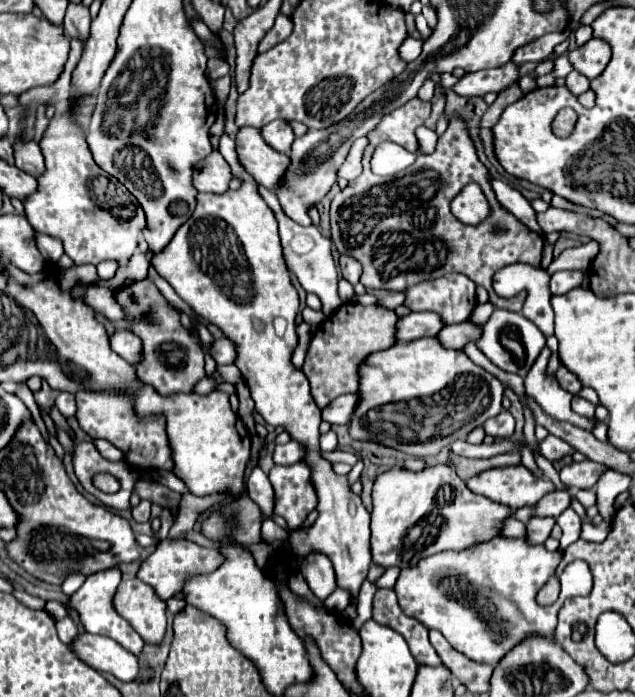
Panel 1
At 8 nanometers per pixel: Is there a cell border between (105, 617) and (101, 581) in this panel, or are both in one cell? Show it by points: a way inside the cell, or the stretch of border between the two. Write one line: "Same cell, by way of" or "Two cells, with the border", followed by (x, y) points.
Same cell, by way of (103, 594)

